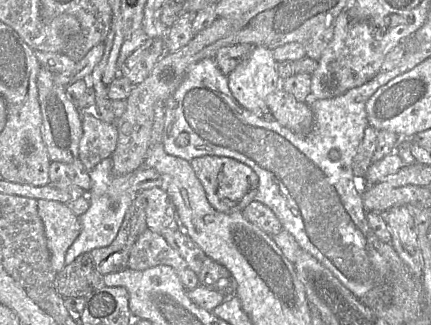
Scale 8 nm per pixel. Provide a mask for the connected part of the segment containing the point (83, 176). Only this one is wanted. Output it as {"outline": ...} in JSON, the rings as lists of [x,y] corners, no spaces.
{"outline":[[[79,158],[69,163],[51,161],[49,181],[52,186],[60,189],[77,185],[88,193],[92,186],[89,172]]]}

